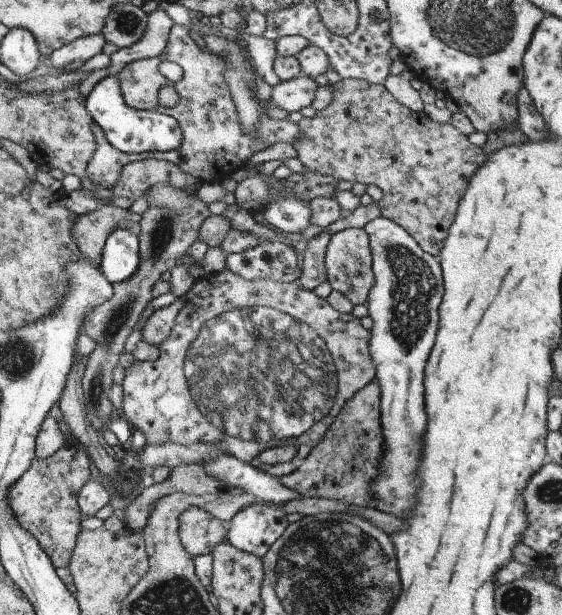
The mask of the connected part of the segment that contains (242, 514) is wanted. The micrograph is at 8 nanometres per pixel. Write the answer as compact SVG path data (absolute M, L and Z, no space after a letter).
M253 502L235 512L226 524L226 541L237 550L262 557L288 525L285 512L277 503Z

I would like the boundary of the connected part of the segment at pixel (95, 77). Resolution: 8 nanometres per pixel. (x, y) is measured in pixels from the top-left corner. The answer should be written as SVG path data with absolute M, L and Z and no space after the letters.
M155 10L147 15L143 36L131 46L121 47L110 55L109 66L105 69L94 69L83 78L77 87L83 98L91 88L105 76L116 76L123 66L137 59L155 57L161 54L167 44L168 36L174 22L163 10Z

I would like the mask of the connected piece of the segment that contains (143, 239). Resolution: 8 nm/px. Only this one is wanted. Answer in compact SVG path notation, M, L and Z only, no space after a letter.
M167 184L150 186L147 192L147 210L141 214L141 220L137 223L137 235L139 246L139 264L133 276L129 280L112 284L113 294L103 304L93 307L87 313L82 324L81 332L89 336L95 342L95 348L88 354L87 363L81 378L83 391L83 404L85 405L86 417L93 430L100 432L105 422L116 413L111 407L107 397L111 386L111 370L118 363L126 338L132 332L135 322L141 311L152 299L151 287L159 276L177 265L179 256L197 240L199 226L210 215L210 210L204 202L193 196L185 188L171 188Z

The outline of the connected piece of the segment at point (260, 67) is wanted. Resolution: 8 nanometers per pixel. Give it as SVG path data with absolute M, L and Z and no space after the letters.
M247 36L246 50L250 53L250 63L252 68L255 68L257 76L269 84L269 86L275 86L279 84L281 80L275 76L272 69L273 58L277 56L277 52L273 50L273 42L269 40L263 40L261 36Z

